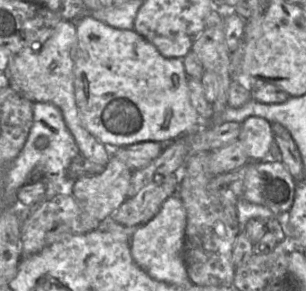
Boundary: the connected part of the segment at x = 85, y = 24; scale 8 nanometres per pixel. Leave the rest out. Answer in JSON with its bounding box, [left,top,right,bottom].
[71,16,201,148]

